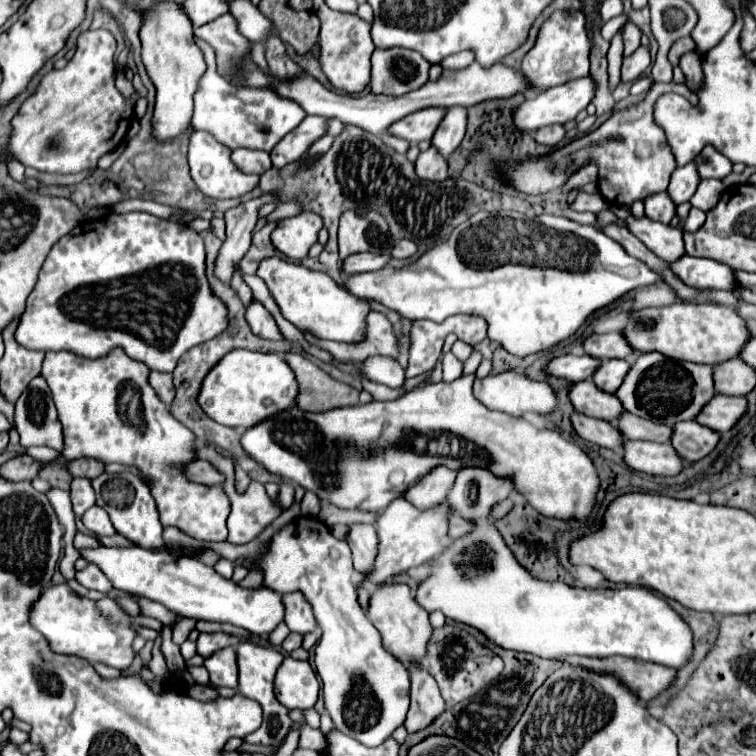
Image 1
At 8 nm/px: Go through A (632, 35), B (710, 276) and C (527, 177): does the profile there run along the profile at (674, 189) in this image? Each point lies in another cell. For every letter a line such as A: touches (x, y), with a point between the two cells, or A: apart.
A: apart
B: apart
C: touches (670, 178)

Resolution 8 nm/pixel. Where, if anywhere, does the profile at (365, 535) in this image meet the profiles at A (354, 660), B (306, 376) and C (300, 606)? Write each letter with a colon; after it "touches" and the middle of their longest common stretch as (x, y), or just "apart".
A: touches (351, 556)
B: apart
C: apart

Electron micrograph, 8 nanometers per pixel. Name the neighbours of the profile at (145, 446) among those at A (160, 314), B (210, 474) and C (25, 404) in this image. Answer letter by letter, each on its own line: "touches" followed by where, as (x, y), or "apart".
A: touches (103, 355)
B: touches (195, 481)
C: touches (55, 408)

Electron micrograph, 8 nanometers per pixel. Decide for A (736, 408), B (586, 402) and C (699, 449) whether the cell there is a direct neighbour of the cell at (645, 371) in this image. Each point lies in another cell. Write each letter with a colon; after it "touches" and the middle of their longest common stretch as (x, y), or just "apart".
A: touches (703, 406)
B: touches (620, 401)
C: touches (683, 421)

